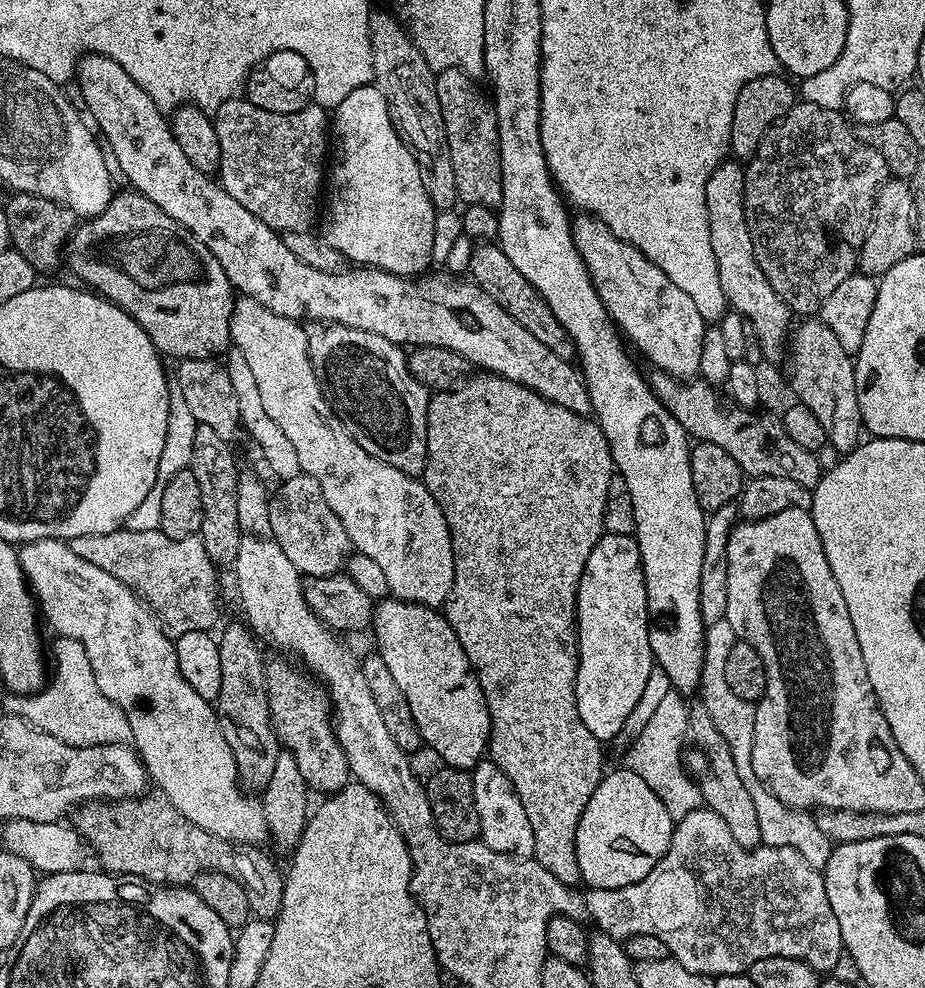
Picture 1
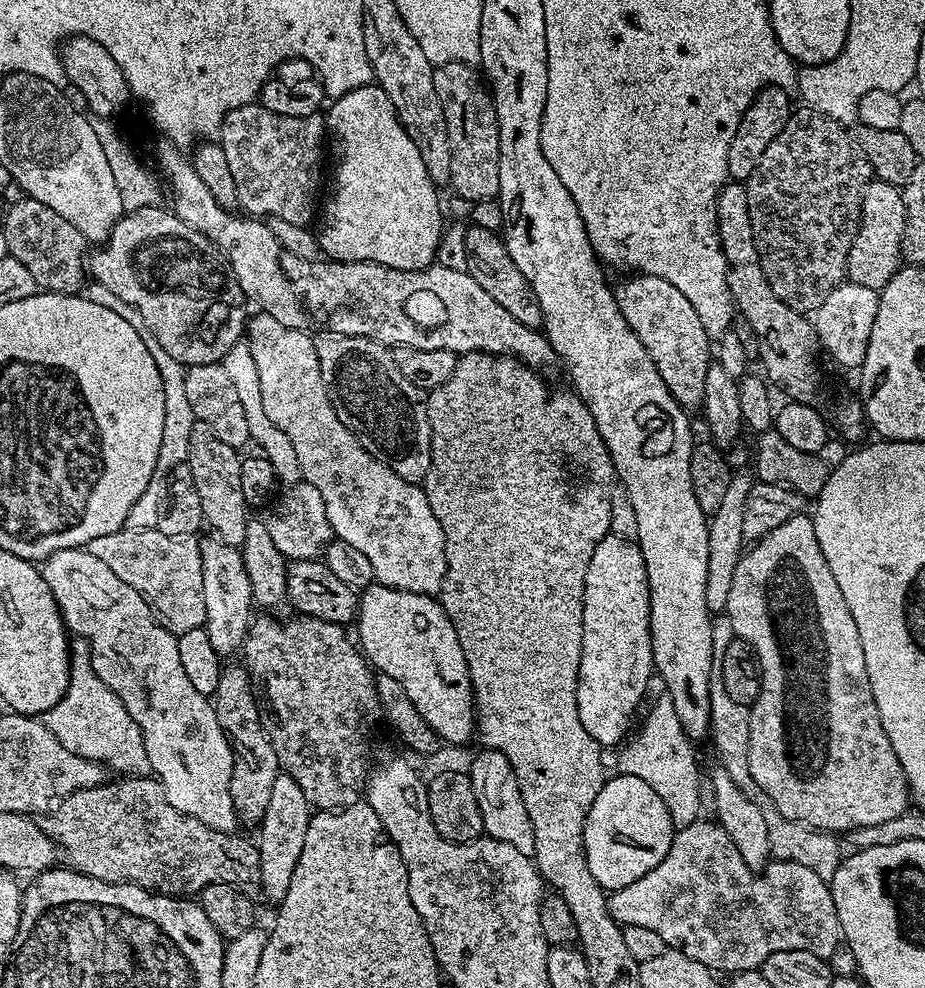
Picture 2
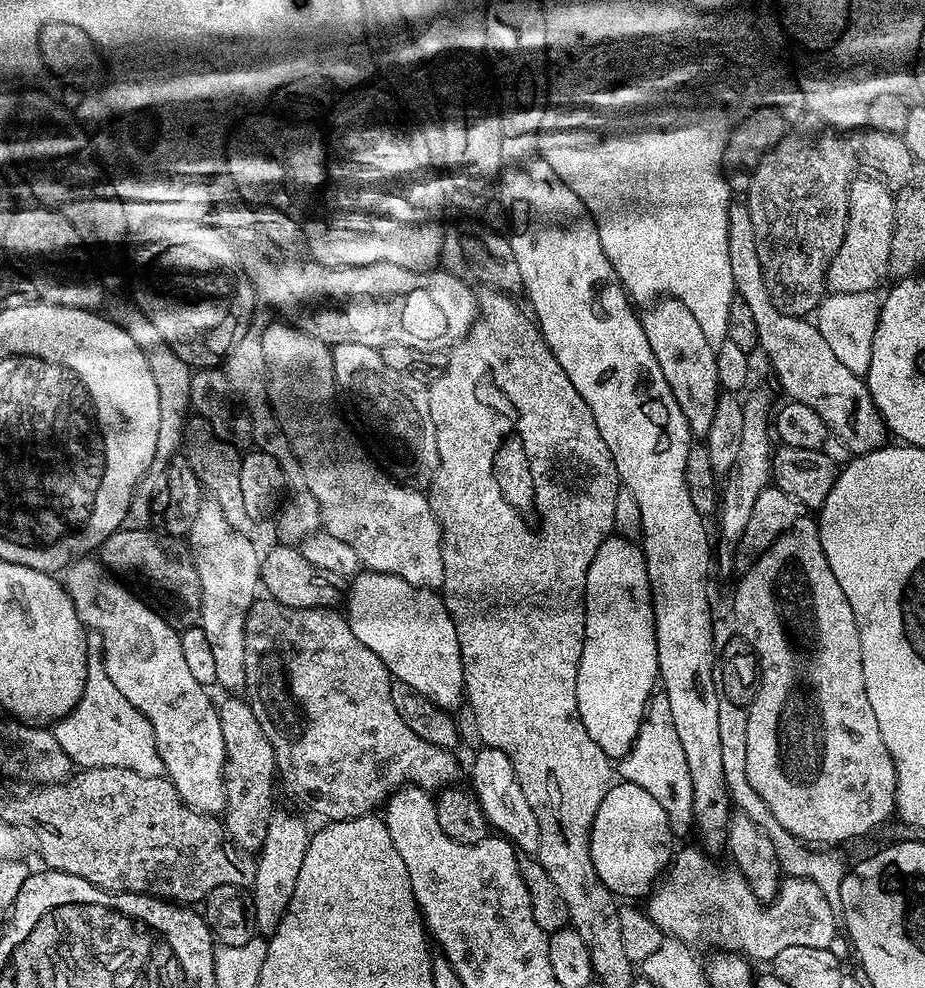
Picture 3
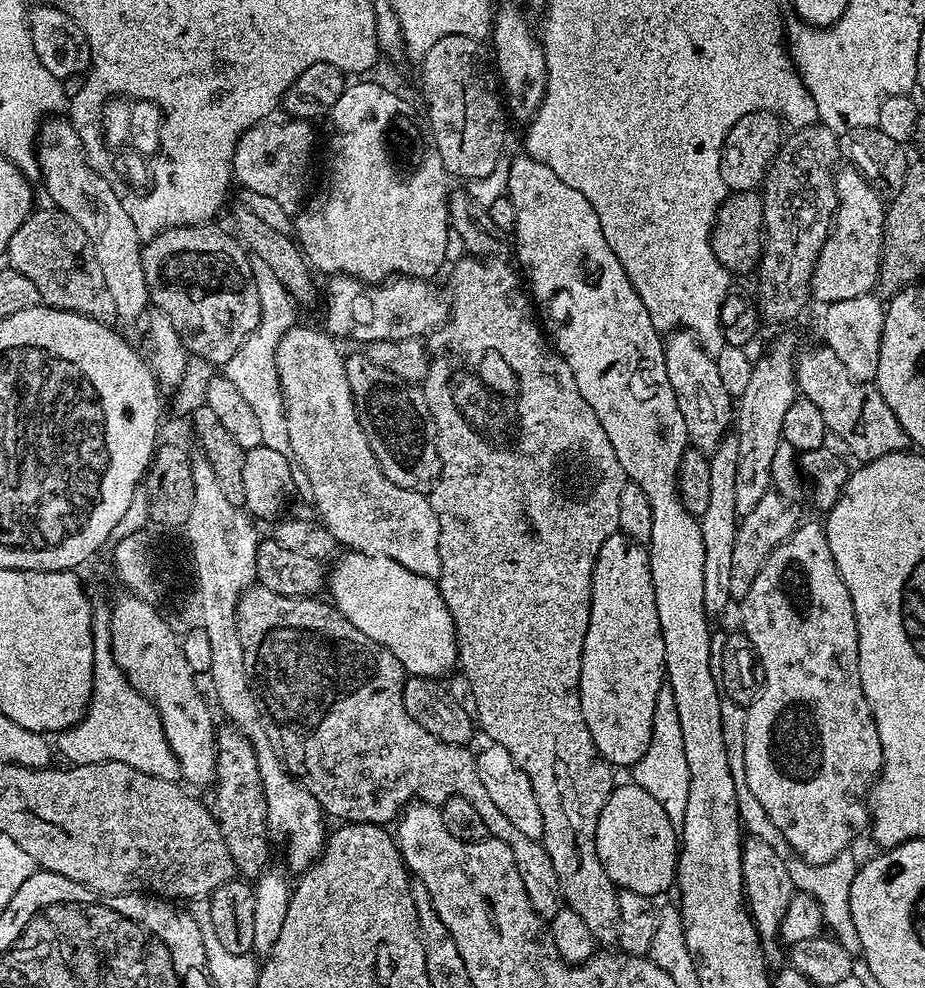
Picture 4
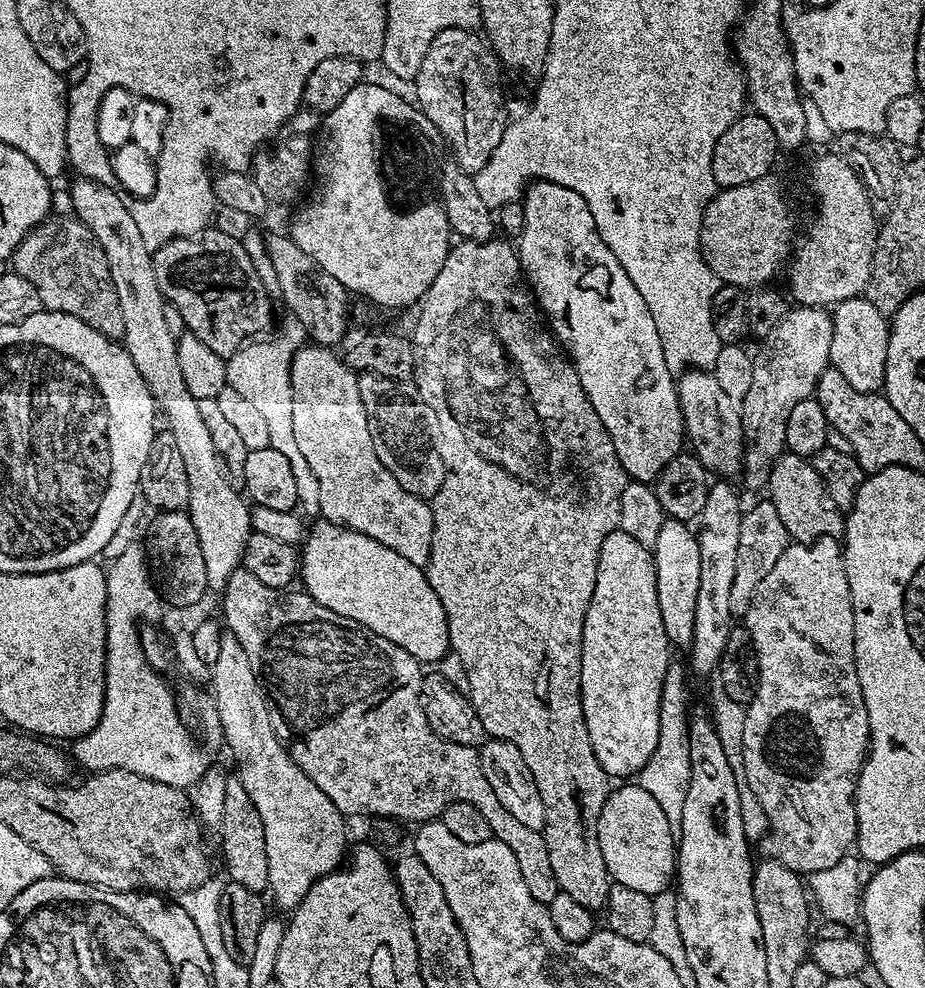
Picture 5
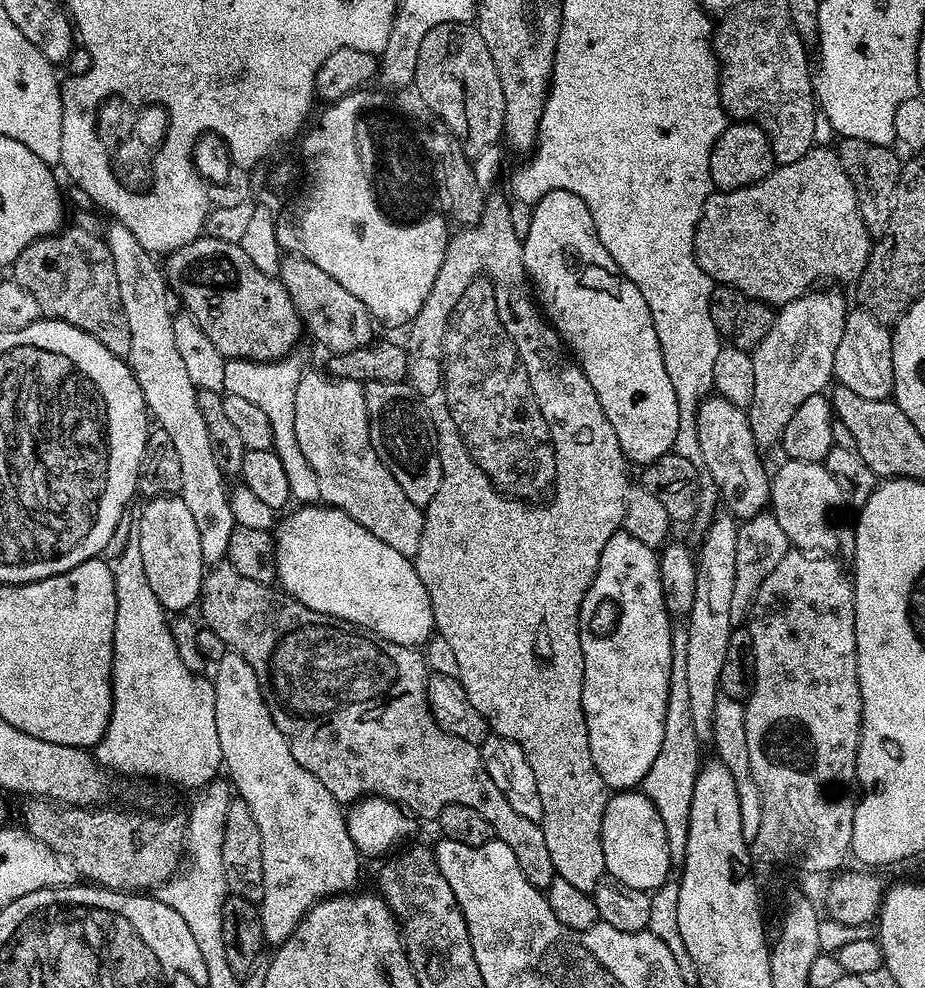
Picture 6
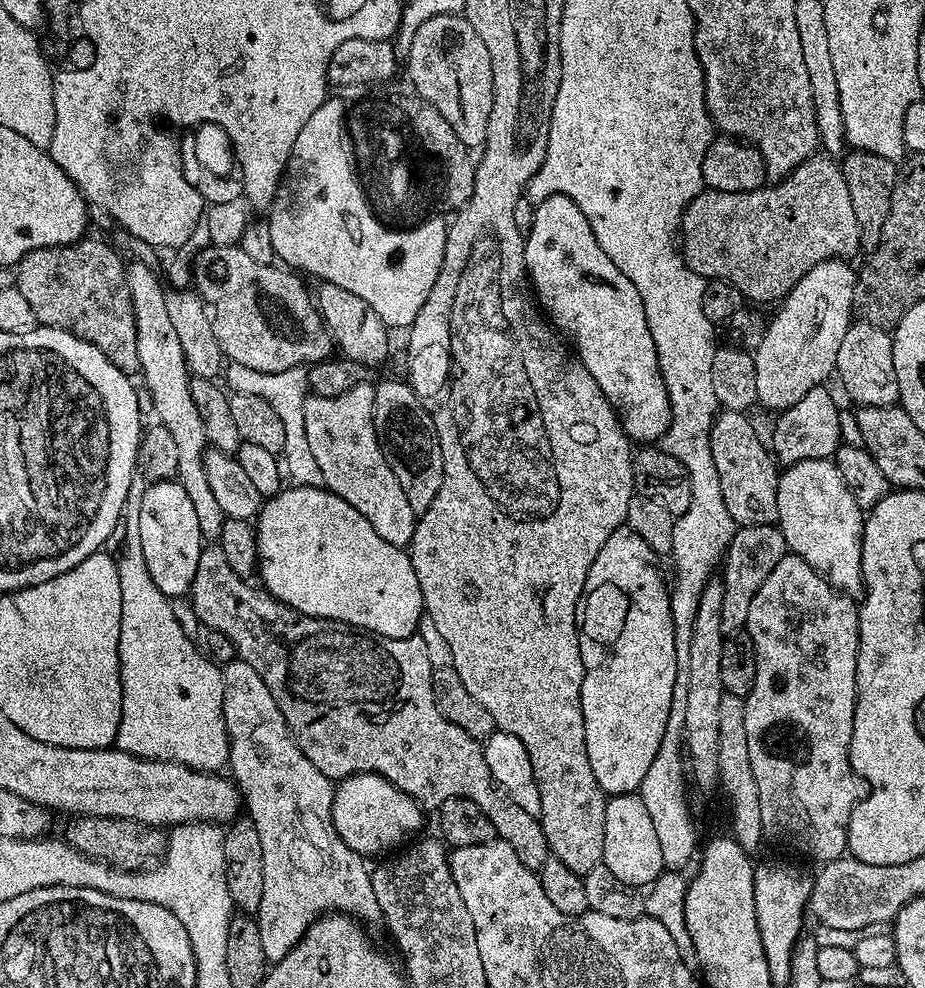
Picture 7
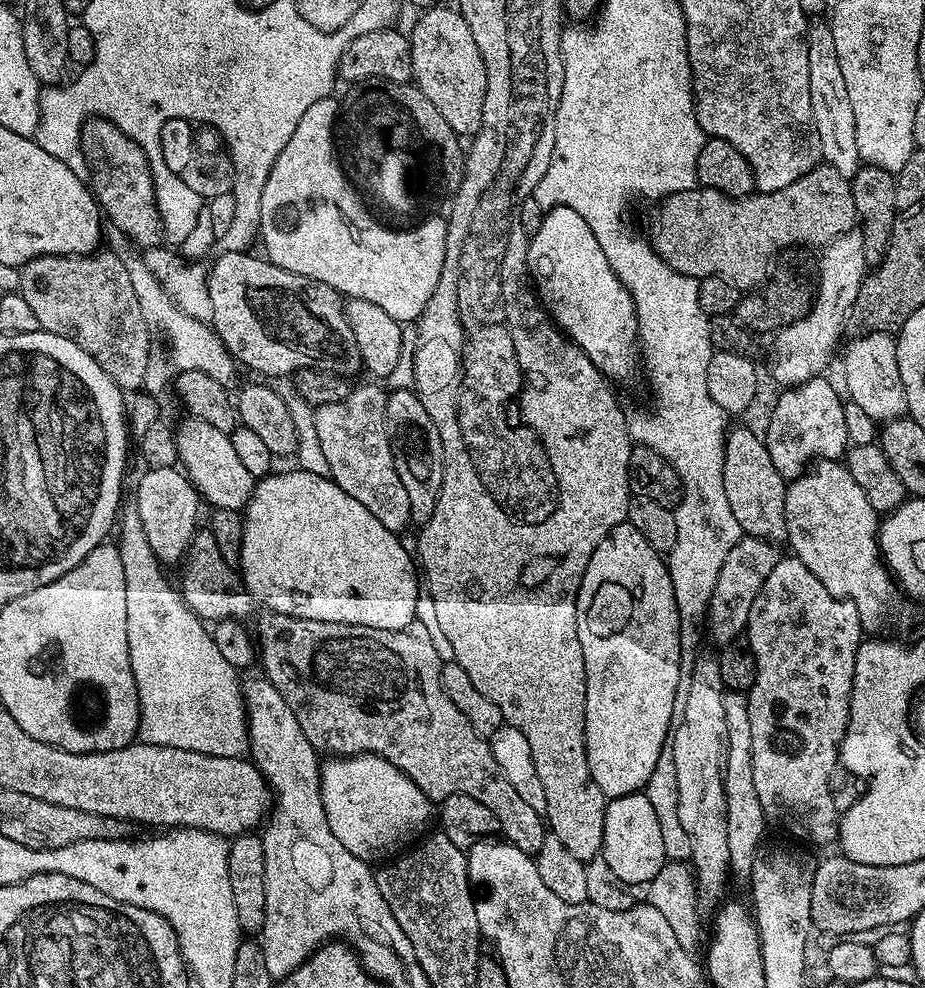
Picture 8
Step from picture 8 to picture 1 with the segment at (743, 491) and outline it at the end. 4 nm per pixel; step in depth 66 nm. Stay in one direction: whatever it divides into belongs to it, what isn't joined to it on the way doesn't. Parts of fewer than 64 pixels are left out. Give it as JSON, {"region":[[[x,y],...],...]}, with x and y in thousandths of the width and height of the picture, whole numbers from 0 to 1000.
{"region":[[[627,217],[618,223],[618,240],[662,327],[680,345],[688,347],[686,355],[692,355],[712,376],[732,383],[751,382],[759,366],[763,325],[755,318],[755,310],[750,310],[746,298],[729,289],[694,253],[665,239],[639,217]]]}

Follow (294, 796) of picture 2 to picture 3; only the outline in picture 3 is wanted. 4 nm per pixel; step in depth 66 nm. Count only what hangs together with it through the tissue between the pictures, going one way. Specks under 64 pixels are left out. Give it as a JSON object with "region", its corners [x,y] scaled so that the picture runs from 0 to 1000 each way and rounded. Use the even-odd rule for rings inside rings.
{"region":[[[295,821],[289,834],[288,849],[277,864],[276,891],[270,900],[276,938],[285,945],[297,942],[301,933],[308,925],[309,917],[317,908],[322,884],[330,871],[331,856],[335,842],[329,830],[316,822]],[[285,942],[285,943],[283,943]]]}

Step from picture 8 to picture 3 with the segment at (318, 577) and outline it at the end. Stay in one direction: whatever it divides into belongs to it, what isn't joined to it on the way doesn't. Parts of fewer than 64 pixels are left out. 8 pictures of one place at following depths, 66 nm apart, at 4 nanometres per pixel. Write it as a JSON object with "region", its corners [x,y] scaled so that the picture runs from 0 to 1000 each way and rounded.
{"region":[[[390,577],[379,584],[374,595],[374,627],[378,638],[383,638],[387,650],[400,654],[409,666],[418,674],[419,679],[431,691],[443,694],[456,702],[466,713],[481,719],[490,719],[503,707],[502,675],[495,654],[495,642],[491,630],[482,617],[479,606],[468,596],[453,595],[426,581]]]}

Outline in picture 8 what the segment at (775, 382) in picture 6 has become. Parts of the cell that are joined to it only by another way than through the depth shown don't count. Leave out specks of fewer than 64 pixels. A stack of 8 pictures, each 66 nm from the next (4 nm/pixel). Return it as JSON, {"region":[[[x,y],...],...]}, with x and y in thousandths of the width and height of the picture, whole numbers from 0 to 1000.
{"region":[[[929,234],[915,235],[912,242],[901,247],[895,253],[895,257],[884,265],[886,272],[886,288],[881,288],[880,303],[877,312],[869,321],[854,329],[850,329],[838,337],[839,345],[835,348],[835,357],[830,360],[830,372],[835,376],[835,381],[844,391],[857,391],[870,388],[876,384],[885,382],[891,377],[890,372],[899,364],[899,355],[904,352],[904,347],[908,344],[908,331],[912,328],[912,323],[918,323],[923,304],[928,299],[928,294],[932,289],[934,280],[939,274],[938,259],[934,256],[936,244]]]}

